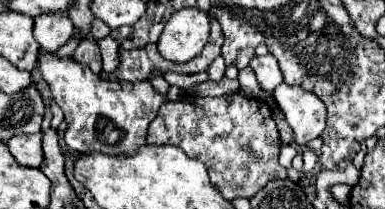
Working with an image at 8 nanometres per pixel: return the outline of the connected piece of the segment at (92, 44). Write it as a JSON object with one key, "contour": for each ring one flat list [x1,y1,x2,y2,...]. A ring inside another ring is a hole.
{"contour":[[82,39,74,51,74,59,78,63,88,65,96,75,102,71,102,57,100,57,100,49,94,39]]}

